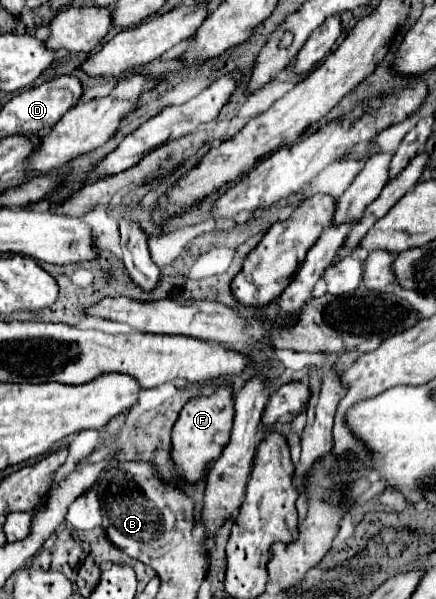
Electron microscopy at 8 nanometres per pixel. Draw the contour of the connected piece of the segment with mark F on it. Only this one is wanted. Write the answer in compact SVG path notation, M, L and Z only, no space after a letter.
M220 388L212 398L204 398L204 396L194 398L182 408L180 418L172 428L170 462L172 462L174 470L186 482L202 480L210 462L220 458L220 454L222 454L222 450L230 438L232 418L234 418L234 402L232 402L232 390L230 388Z

